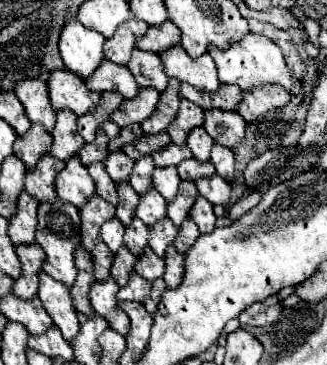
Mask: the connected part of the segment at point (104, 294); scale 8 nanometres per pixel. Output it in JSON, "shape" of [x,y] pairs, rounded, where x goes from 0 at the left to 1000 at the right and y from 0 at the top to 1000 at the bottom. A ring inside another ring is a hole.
{"shape":[[[330,762],[330,773],[294,773],[294,784],[281,784],[281,805],[275,805],[281,844],[294,849],[300,866],[330,877],[343,904],[355,904],[373,921],[391,921],[398,871],[361,838],[361,822],[355,822],[361,795],[367,795],[367,784],[343,762]]]}

